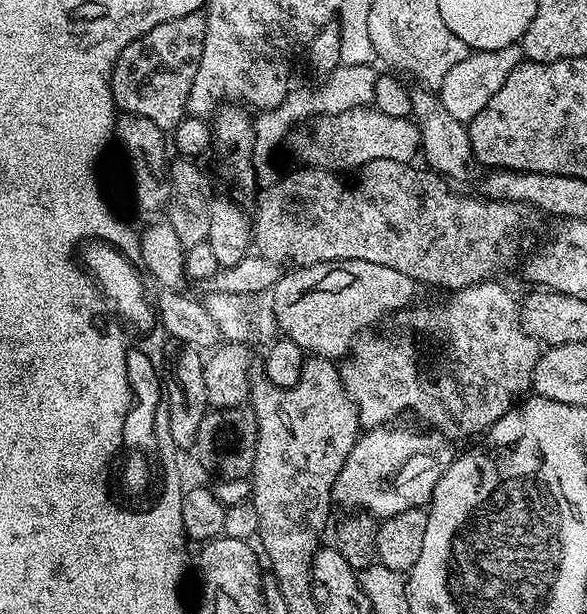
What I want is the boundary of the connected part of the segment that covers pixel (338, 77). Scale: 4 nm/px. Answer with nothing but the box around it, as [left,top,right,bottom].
[251,64,378,157]

